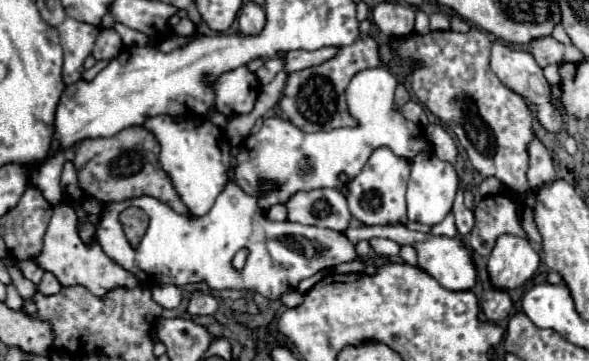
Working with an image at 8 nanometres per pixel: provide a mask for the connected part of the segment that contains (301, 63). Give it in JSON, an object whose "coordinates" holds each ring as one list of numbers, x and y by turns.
{"coordinates":[[323,47,317,51,289,51,285,53,285,73,301,71,313,65,321,65,337,53,337,47]]}

